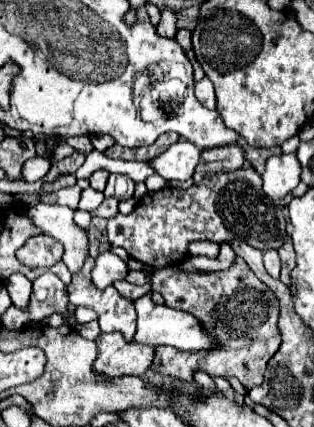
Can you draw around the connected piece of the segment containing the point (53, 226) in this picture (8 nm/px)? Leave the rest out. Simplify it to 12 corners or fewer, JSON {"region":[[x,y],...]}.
{"region":[[39,202],[23,214],[65,246],[63,262],[79,272],[89,254],[73,210]]}

